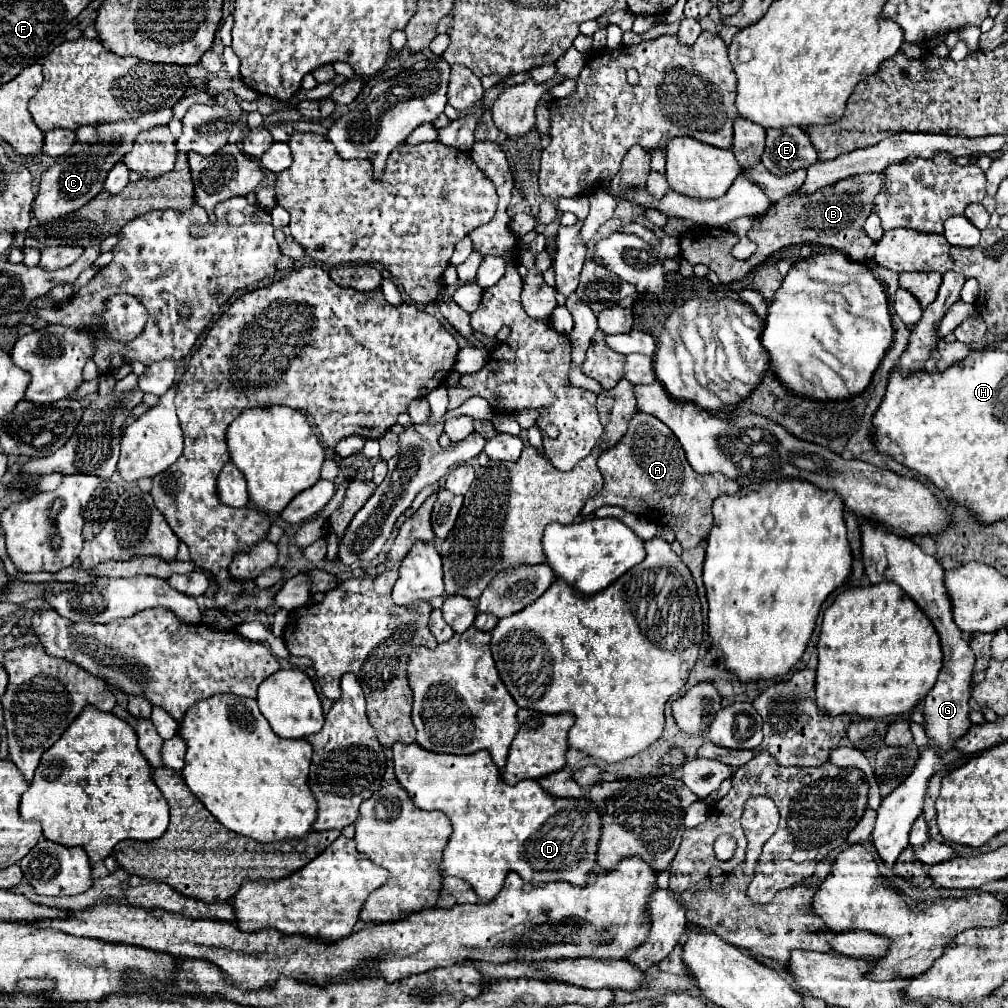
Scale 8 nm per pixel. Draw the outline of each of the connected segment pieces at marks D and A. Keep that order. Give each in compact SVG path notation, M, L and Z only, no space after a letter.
M396 743L396 747L392 747L394 751L394 769L396 769L396 779L400 781L400 785L404 785L404 789L408 791L408 795L412 797L414 805L424 809L424 811L442 811L450 817L452 821L452 827L454 827L454 833L450 837L450 843L448 847L444 849L444 857L442 857L442 863L440 863L440 869L442 869L442 875L452 875L452 877L460 877L464 881L468 881L472 885L472 889L476 891L476 895L484 901L492 901L502 885L504 885L504 879L510 871L518 873L524 881L530 881L530 883L554 883L554 881L566 881L570 885L576 885L576 887L584 887L588 883L588 875L594 873L594 865L596 865L596 851L598 851L598 841L600 841L600 835L602 835L602 819L600 819L600 813L596 809L594 803L590 803L586 797L580 797L580 799L558 799L558 797L552 797L548 795L540 785L538 781L534 779L524 779L520 781L518 785L506 785L500 777L500 771L498 767L494 765L492 757L488 755L488 751L476 751L474 755L466 755L466 757L458 757L458 755L440 755L440 753L430 753L430 751L424 751L422 747L416 747L416 743L412 745L402 745L402 743Z
M636 413L630 419L630 427L620 443L600 455L598 469L604 477L604 487L584 503L582 515L592 515L602 505L618 505L636 515L648 511L656 523L660 521L674 529L682 549L692 549L708 537L712 529L712 501L722 493L738 491L736 481L724 475L696 473L686 461L676 435L648 413Z

